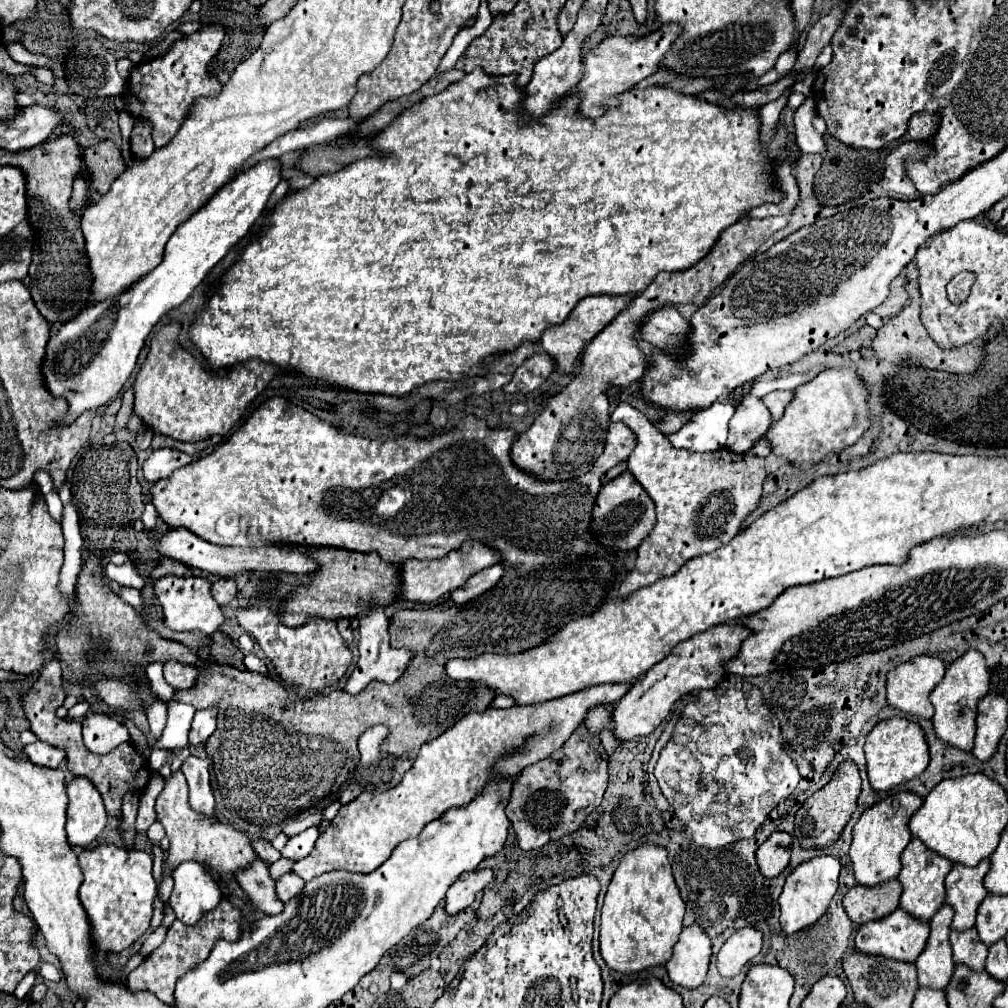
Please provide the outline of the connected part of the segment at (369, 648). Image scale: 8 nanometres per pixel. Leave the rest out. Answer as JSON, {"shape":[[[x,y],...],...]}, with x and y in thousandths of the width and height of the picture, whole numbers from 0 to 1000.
{"shape":[[[368,603],[362,611],[356,613],[356,655],[342,679],[342,687],[356,688],[368,675],[378,675],[378,677],[390,679],[402,667],[402,663],[404,663],[406,655],[412,651],[412,647],[406,643],[398,643],[398,645],[386,643],[384,623],[386,623],[386,615],[382,613],[380,603]]]}

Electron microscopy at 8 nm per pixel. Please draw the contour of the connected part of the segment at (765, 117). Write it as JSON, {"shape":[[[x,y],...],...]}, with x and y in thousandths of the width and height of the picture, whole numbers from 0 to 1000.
{"shape":[[[785,83],[783,87],[779,87],[779,91],[777,91],[769,101],[763,101],[763,103],[759,103],[759,105],[753,107],[753,111],[755,111],[755,123],[757,123],[757,135],[759,135],[759,141],[765,139],[767,125],[771,123],[771,117],[773,117],[775,109],[781,105],[781,99],[783,99],[783,93],[785,93],[785,87],[787,87],[787,83]]]}

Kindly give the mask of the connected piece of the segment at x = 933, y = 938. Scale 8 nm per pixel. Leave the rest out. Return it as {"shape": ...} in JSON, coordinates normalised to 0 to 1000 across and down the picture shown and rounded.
{"shape":[[[936,897],[930,907],[924,911],[924,929],[920,933],[918,942],[910,948],[910,966],[912,966],[912,978],[936,982],[943,968],[947,954],[943,950],[943,913],[945,913],[945,901],[941,897]]]}

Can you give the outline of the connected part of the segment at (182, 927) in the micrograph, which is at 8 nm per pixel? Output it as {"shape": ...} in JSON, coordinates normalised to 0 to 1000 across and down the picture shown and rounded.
{"shape":[[[221,891],[215,897],[215,901],[211,905],[207,905],[205,909],[201,909],[201,913],[197,913],[197,917],[193,917],[193,919],[186,919],[186,917],[174,913],[170,917],[168,925],[166,925],[164,935],[156,942],[152,942],[136,962],[132,962],[128,966],[126,980],[130,984],[138,984],[138,982],[152,984],[162,996],[172,998],[174,996],[172,984],[174,984],[176,972],[182,966],[195,960],[195,956],[205,952],[205,948],[211,942],[215,933],[229,933],[229,935],[237,933],[237,929],[239,929],[239,911],[241,911],[239,903],[235,899],[231,899],[227,893]]]}

